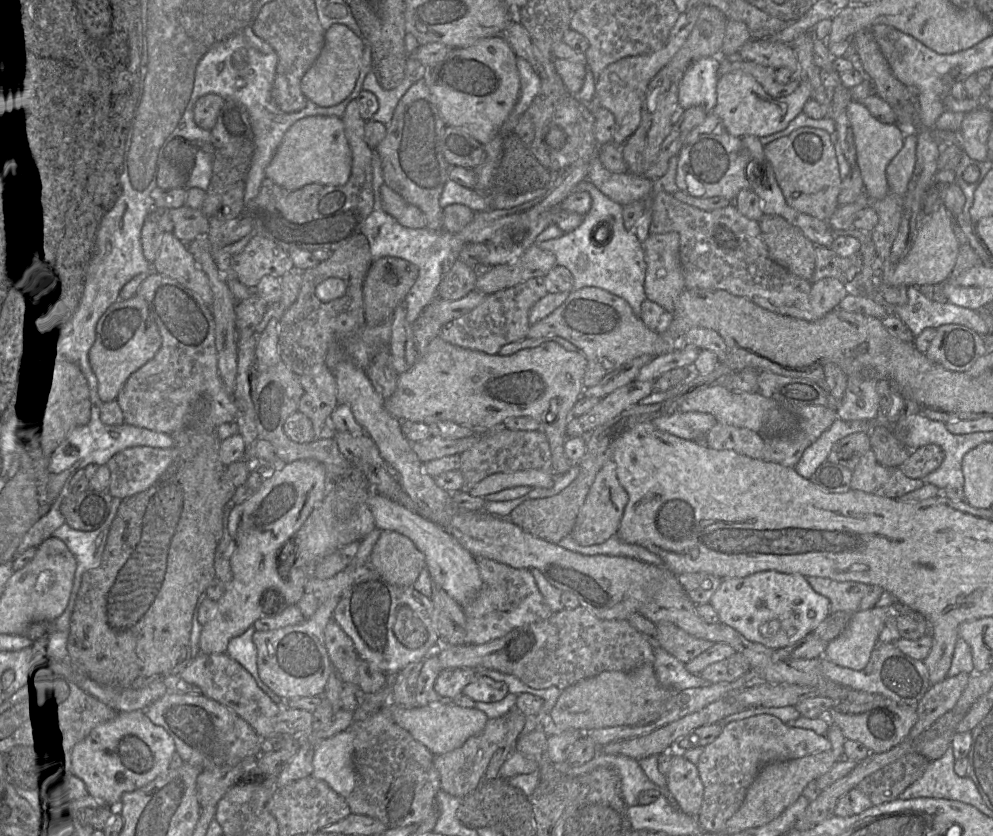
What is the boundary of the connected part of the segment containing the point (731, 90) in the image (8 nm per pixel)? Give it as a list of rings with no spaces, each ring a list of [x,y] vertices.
[[[733,72],[719,78],[717,101],[712,113],[721,119],[729,134],[735,137],[754,135],[758,138],[784,130],[802,112],[805,102],[811,98],[806,82],[801,82],[790,95],[773,98],[749,74]]]

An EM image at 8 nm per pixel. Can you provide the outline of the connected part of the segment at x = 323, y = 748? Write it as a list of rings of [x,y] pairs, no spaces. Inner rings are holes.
[[[350,730],[340,732],[328,739],[319,741],[314,747],[313,777],[325,781],[339,795],[347,798],[356,785],[354,767],[354,737]]]

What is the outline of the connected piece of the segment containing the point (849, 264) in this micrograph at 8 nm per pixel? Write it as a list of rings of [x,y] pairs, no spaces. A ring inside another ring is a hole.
[[[816,246],[815,269],[810,280],[811,283],[824,278],[835,278],[850,285],[862,266],[859,253],[849,257],[840,257],[830,248]]]

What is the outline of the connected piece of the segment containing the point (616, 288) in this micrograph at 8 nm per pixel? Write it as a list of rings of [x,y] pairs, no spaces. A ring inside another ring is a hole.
[[[590,181],[580,182],[575,191],[586,191],[591,195],[592,205],[590,210],[584,215],[583,222],[574,230],[564,233],[561,237],[546,240],[537,243],[545,251],[551,252],[558,266],[567,268],[573,278],[573,290],[584,287],[596,287],[606,290],[616,296],[623,298],[632,308],[635,315],[640,317],[641,305],[646,298],[644,291],[644,281],[646,277],[646,262],[644,259],[643,243],[641,243],[634,230],[627,230],[623,222],[623,205],[613,201],[603,194]],[[584,254],[588,258],[588,264],[585,269],[579,270],[576,267],[576,259],[579,255]]]

